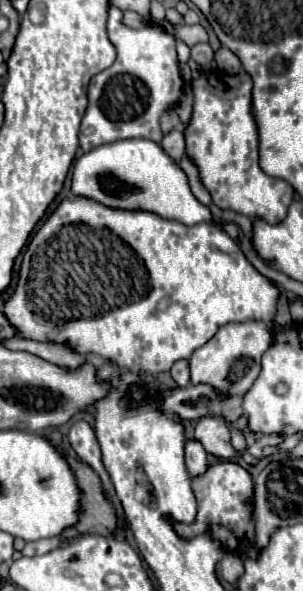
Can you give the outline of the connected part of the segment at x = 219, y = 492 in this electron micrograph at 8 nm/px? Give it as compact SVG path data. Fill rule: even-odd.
M220 460L208 462L204 476L192 478L194 496L198 502L198 514L192 524L180 524L172 520L176 534L182 540L192 540L198 534L210 534L212 540L220 540L226 552L242 556L248 548L254 548L254 518L252 518L252 498L254 498L254 480L252 474L236 462Z

